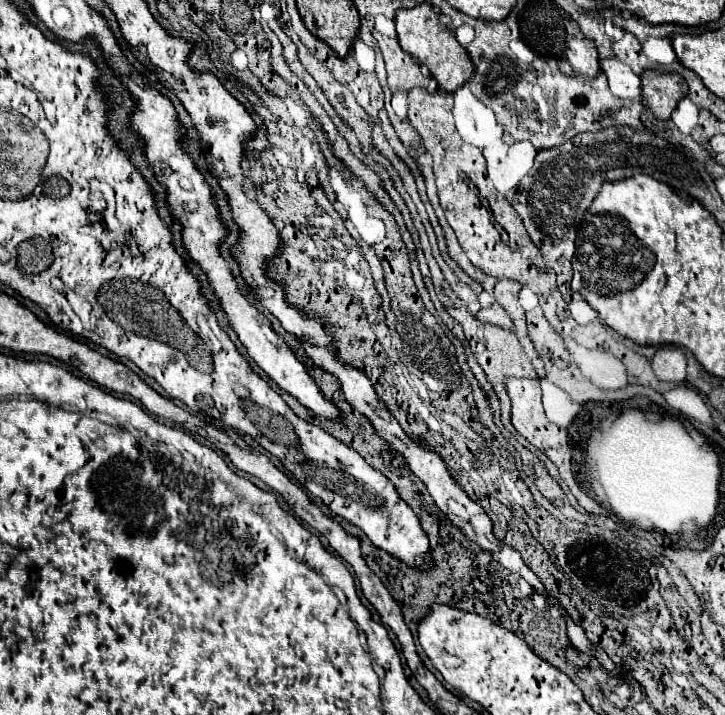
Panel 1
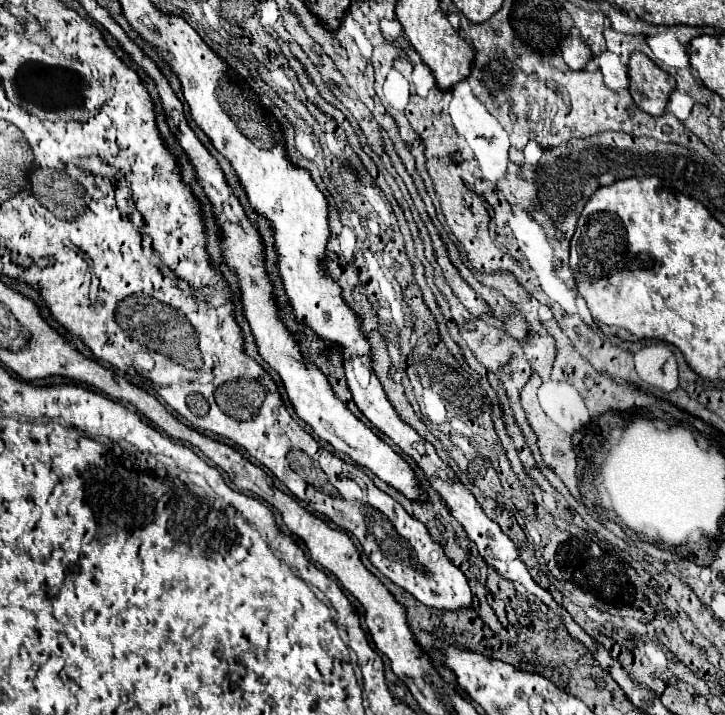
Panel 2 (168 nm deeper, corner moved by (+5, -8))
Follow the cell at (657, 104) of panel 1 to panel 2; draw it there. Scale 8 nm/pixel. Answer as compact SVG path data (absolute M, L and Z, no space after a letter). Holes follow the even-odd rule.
M640 51L630 55L628 63L630 95L634 103L650 115L662 115L670 93L676 89L676 81L670 73L662 71L650 57Z

